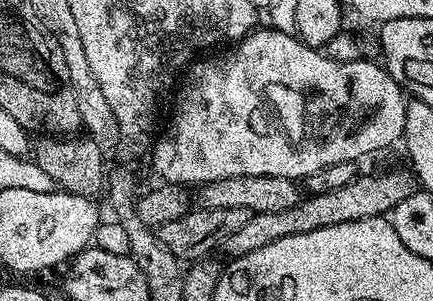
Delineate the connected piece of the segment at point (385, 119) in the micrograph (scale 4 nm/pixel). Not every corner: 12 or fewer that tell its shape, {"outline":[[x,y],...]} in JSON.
{"outline":[[256,28],[186,70],[164,182],[304,179],[402,138],[382,64]]}

